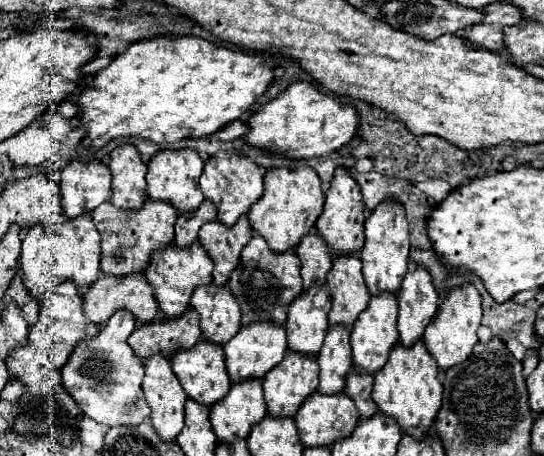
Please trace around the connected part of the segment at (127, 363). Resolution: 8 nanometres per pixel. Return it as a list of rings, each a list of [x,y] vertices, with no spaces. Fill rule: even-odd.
[[[120,311],[112,315],[96,337],[80,341],[80,345],[74,349],[74,353],[62,369],[64,387],[76,399],[84,415],[96,423],[108,427],[136,427],[150,417],[148,403],[144,401],[144,393],[140,389],[144,365],[138,357],[134,357],[132,347],[128,345],[128,337],[134,329],[136,321],[132,321],[132,313]]]

